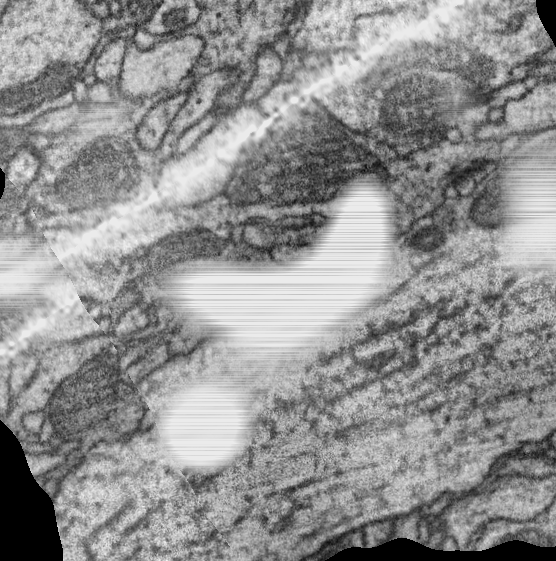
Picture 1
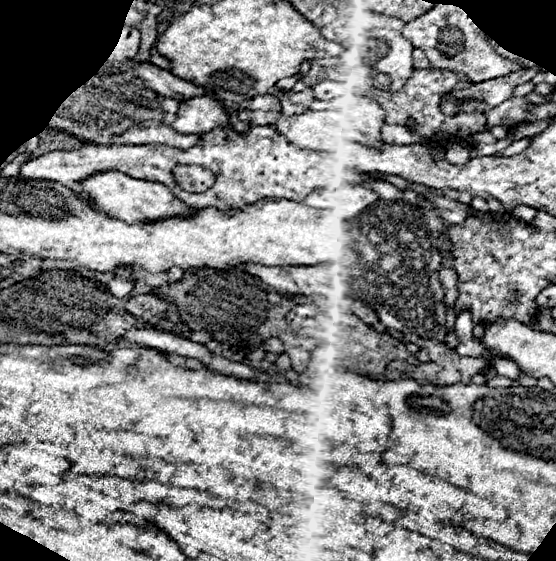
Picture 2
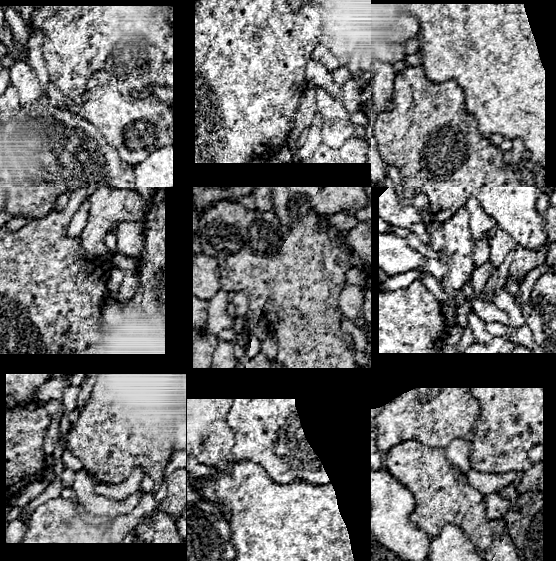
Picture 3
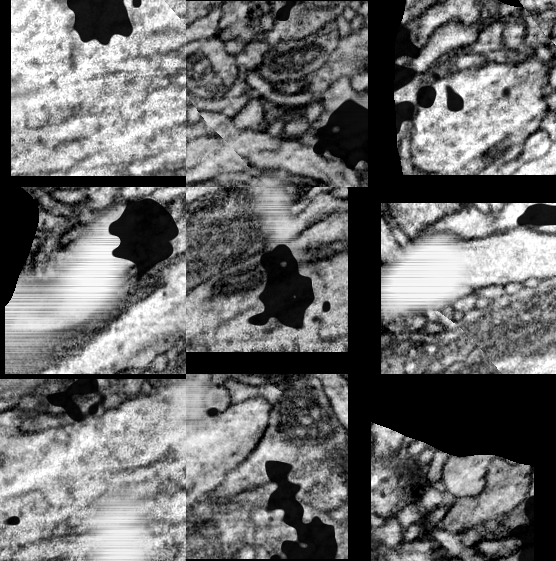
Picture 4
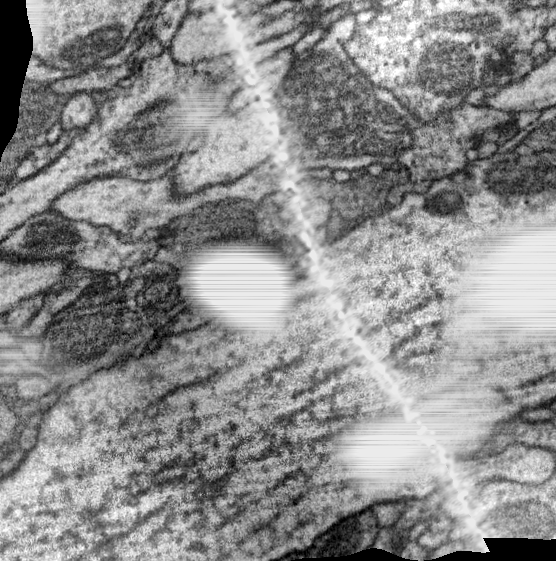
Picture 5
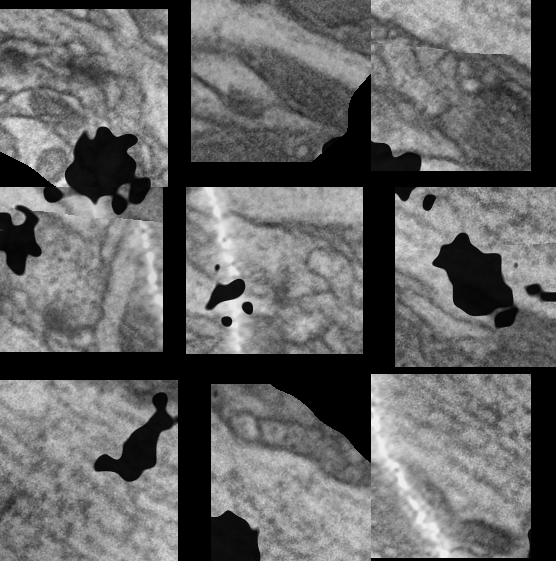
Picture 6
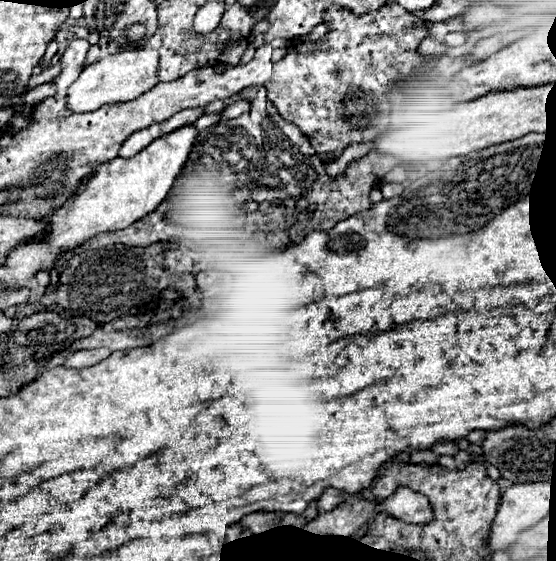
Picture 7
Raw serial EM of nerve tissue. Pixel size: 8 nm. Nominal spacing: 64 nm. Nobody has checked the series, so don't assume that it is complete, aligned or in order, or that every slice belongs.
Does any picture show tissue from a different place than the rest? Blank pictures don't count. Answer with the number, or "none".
3

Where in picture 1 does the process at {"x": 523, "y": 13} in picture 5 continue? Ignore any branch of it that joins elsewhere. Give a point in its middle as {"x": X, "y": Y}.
{"x": 420, "y": 61}

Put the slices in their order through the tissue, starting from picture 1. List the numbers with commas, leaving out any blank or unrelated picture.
1, 5, 7, 2, 6, 4

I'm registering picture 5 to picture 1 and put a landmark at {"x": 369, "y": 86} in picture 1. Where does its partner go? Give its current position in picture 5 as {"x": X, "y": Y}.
{"x": 401, "y": 48}

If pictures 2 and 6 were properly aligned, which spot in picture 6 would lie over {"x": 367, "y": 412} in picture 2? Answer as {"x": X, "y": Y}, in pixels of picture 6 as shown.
{"x": 9, "y": 552}

